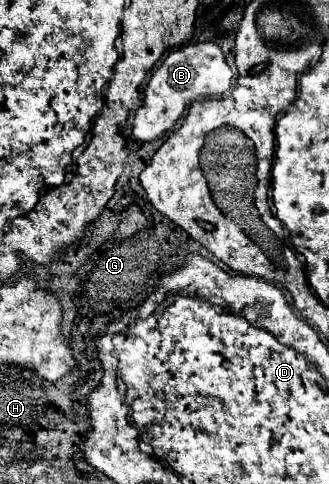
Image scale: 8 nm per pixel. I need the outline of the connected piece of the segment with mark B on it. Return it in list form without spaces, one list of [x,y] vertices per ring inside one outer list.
[[[201,42],[171,50],[163,64],[153,72],[145,88],[145,104],[137,110],[133,122],[133,136],[139,140],[155,140],[167,132],[183,114],[189,100],[201,100],[205,96],[225,94],[231,88],[233,72],[225,62],[223,50],[213,42]]]

